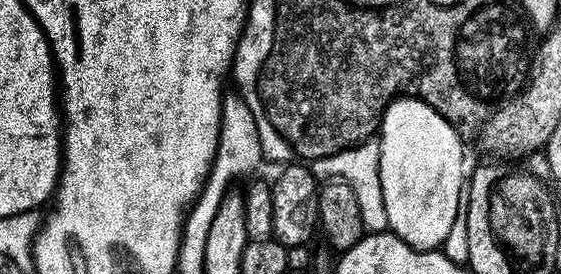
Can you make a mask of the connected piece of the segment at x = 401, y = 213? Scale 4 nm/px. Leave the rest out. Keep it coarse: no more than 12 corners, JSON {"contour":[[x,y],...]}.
{"contour":[[398,99],[379,130],[389,228],[444,246],[466,192],[466,142]]}

